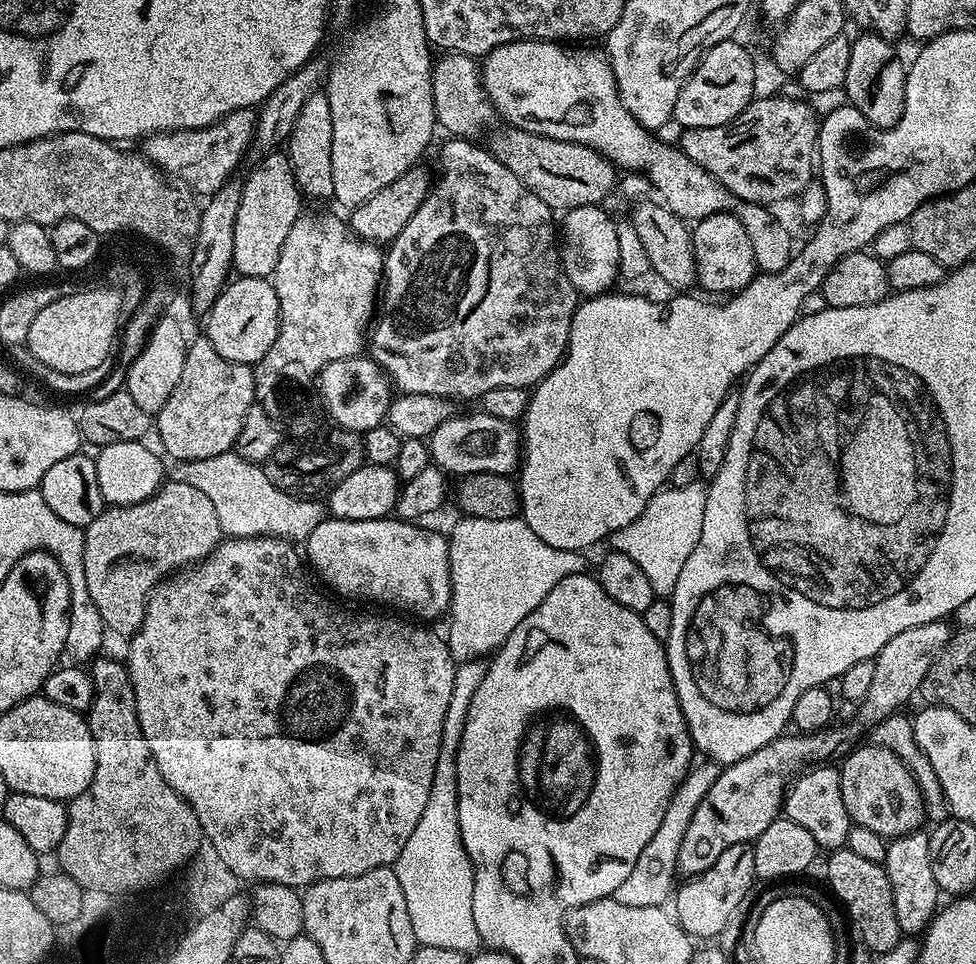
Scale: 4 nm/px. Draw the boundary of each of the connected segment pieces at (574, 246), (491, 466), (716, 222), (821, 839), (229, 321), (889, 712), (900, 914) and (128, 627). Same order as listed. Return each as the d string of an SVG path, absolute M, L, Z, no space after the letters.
M595 204L567 209L563 216L564 228L562 224L558 232L558 247L566 278L570 278L581 297L604 295L620 276L616 249L617 221L612 221L615 219L603 207Z
M475 410L476 412L472 412L469 416L459 416L459 414L453 414L449 417L448 420L442 422L440 426L436 430L434 430L432 436L428 437L426 440L428 446L428 454L431 460L431 463L435 465L435 467L443 470L449 477L456 476L455 478L463 478L469 476L471 472L474 474L502 474L503 476L512 476L513 473L517 471L520 467L520 458L522 455L522 432L519 427L513 421L503 420L502 418L494 418L492 414L486 414L482 410Z
M719 212L705 220L695 221L691 238L696 263L695 283L706 291L735 294L741 292L758 275L754 246L750 246L750 238L742 227L742 222L738 222L738 218L729 212Z
M812 766L803 774L797 775L785 795L782 809L787 819L798 822L798 826L806 826L806 830L814 834L814 842L820 850L845 847L853 826L850 814L846 810L846 802L842 802L840 769L836 766L828 767L832 766Z
M240 276L225 284L218 302L206 313L206 338L230 362L254 366L274 346L280 329L280 299L271 279L263 276Z
M947 619L926 622L926 626L910 626L910 630L902 630L895 638L890 638L886 646L874 657L874 679L870 691L864 700L859 701L860 720L865 726L871 726L887 716L897 715L900 708L911 696L920 691L926 678L926 670L938 658L938 654L952 639L953 629L948 629Z
M924 830L895 837L888 845L888 853L883 863L890 878L890 890L894 894L894 914L898 918L898 926L901 933L908 938L916 938L923 933L936 915L942 900L938 882L934 882L934 870L930 870L928 838L929 833Z
M169 479L156 493L142 502L124 502L121 508L105 507L98 518L94 518L94 522L90 522L84 529L86 590L90 590L90 598L94 606L98 606L98 614L102 614L105 629L109 633L117 632L123 638L132 637L142 626L152 589L177 570L199 564L212 555L221 539L218 513L215 512L210 498L206 498L202 490L194 490L194 486L186 486L186 482Z

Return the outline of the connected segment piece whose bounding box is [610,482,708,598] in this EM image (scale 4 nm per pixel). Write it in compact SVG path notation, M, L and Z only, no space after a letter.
M700 482L677 488L665 486L652 495L650 502L646 502L646 510L642 510L642 514L638 514L638 518L634 518L630 526L622 526L622 530L618 530L611 536L611 551L621 552L626 554L626 558L632 559L646 573L646 578L650 581L650 586L657 597L671 597L674 586L678 582L678 574L682 574L682 566L686 566L686 558L690 558L694 546L698 546L698 538L702 538L702 514L706 510L707 497L708 489Z

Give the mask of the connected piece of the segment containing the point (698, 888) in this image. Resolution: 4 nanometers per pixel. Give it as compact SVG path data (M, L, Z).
M735 844L730 850L722 850L722 858L697 876L689 876L675 889L674 915L685 932L693 938L699 936L716 936L732 920L736 907L748 896L752 888L752 880L757 879L754 870L754 854L752 844Z

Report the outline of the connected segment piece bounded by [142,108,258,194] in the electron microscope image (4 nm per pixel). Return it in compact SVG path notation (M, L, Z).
M243 108L234 110L217 124L205 128L155 132L143 141L142 152L160 169L161 173L183 182L195 193L211 194L233 179L235 172L232 171L239 166L240 159L248 152L248 147L250 149L253 147L256 139L257 117L253 109Z

